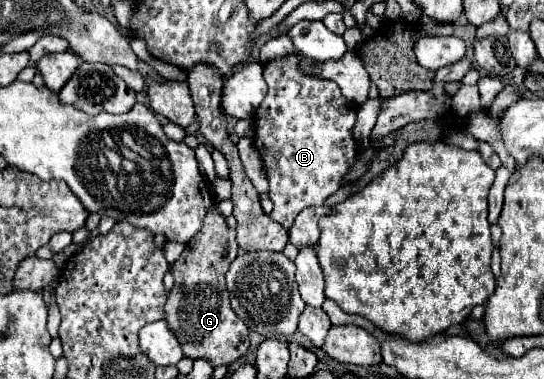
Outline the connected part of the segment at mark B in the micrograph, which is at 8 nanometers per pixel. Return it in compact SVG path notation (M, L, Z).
M294 53L264 63L268 95L260 103L254 117L254 147L262 157L266 177L270 183L268 195L274 203L274 211L270 213L270 217L284 229L290 229L290 225L302 209L310 205L322 205L330 195L334 195L344 185L344 177L348 175L348 171L356 165L358 155L356 139L352 135L358 111L356 103L346 101L346 97L342 97L334 81L322 79L318 75L306 75L300 63L300 57Z

